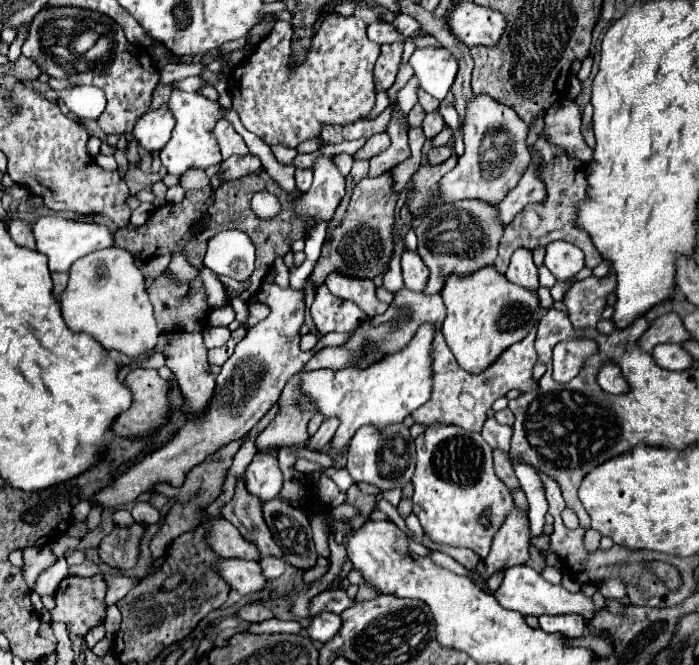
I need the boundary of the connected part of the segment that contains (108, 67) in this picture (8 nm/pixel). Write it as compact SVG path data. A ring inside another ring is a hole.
M51 6L37 12L33 22L29 24L23 56L35 60L39 68L51 78L67 78L75 84L91 84L101 88L107 96L107 108L97 118L97 122L105 134L129 136L139 116L149 110L151 94L159 84L159 70L153 64L149 52L141 46L129 44L123 28L109 16L85 8ZM85 32L93 32L93 36L97 36L95 44L85 54L77 54L71 50L71 38Z

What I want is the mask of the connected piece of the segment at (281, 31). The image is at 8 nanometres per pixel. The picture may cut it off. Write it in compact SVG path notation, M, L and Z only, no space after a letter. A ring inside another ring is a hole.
M327 16L313 36L313 52L309 52L309 60L301 64L301 68L289 68L291 56L291 36L293 30L289 22L277 22L271 34L257 46L257 50L245 58L231 76L231 96L233 110L239 114L243 126L259 136L265 144L277 146L283 144L287 148L297 148L297 144L305 140L319 138L323 124L351 124L361 116L367 116L375 104L375 84L373 84L373 66L379 56L379 44L371 42L365 34L365 22L357 16Z

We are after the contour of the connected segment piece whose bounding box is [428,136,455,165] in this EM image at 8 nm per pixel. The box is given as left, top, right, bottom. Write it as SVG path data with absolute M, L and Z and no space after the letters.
M453 136L453 140L449 142L449 144L445 144L445 146L437 146L437 148L431 148L428 152L428 161L431 165L441 164L441 162L445 162L451 154L453 154L453 142L455 142L455 136Z

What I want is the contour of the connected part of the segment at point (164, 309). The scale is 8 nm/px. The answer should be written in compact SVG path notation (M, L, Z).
M161 272L153 284L147 288L149 292L149 300L155 308L155 318L157 324L163 332L201 332L203 328L207 328L207 320L209 320L209 304L205 300L205 288L201 278L189 280L189 282L175 282L169 278L169 272Z

